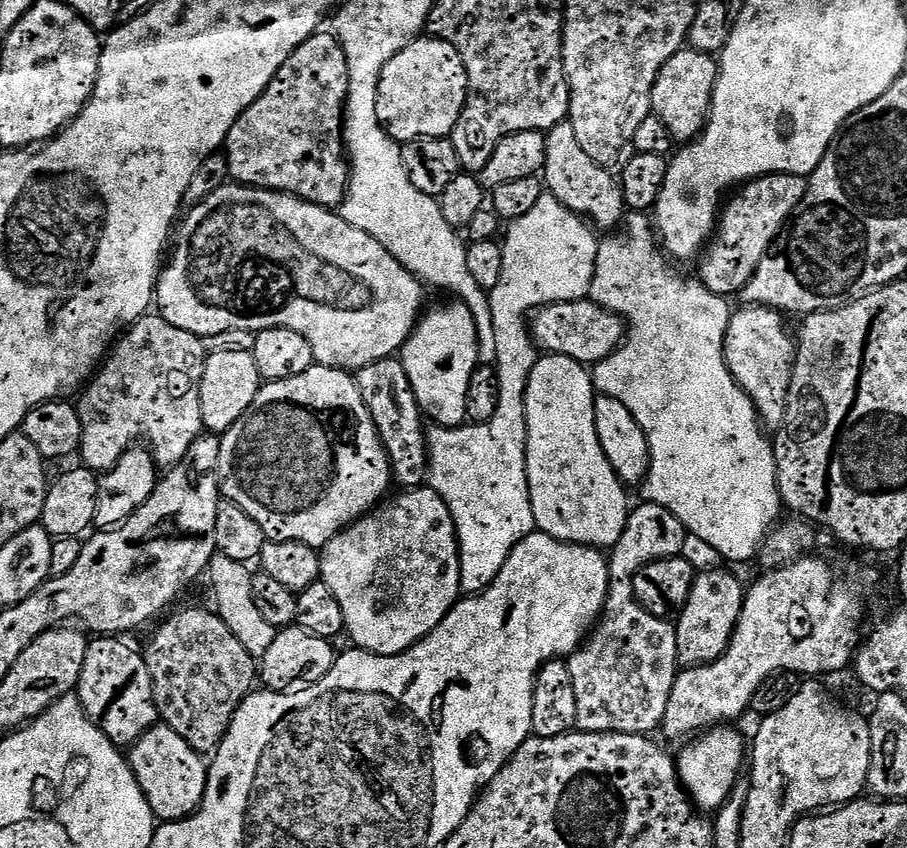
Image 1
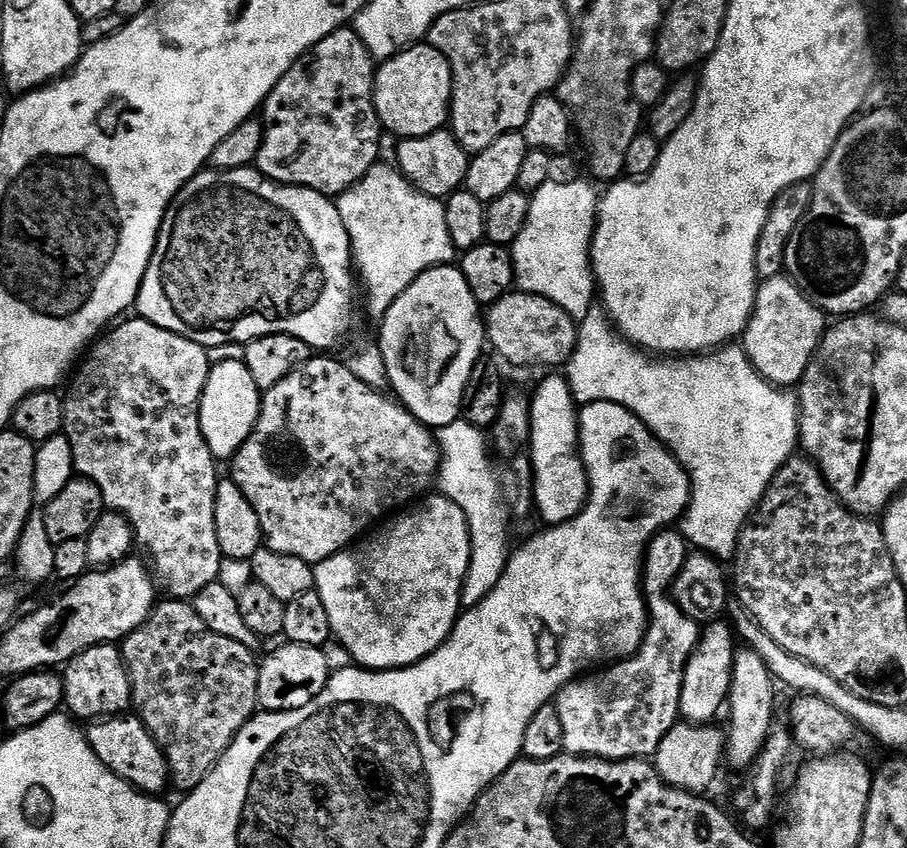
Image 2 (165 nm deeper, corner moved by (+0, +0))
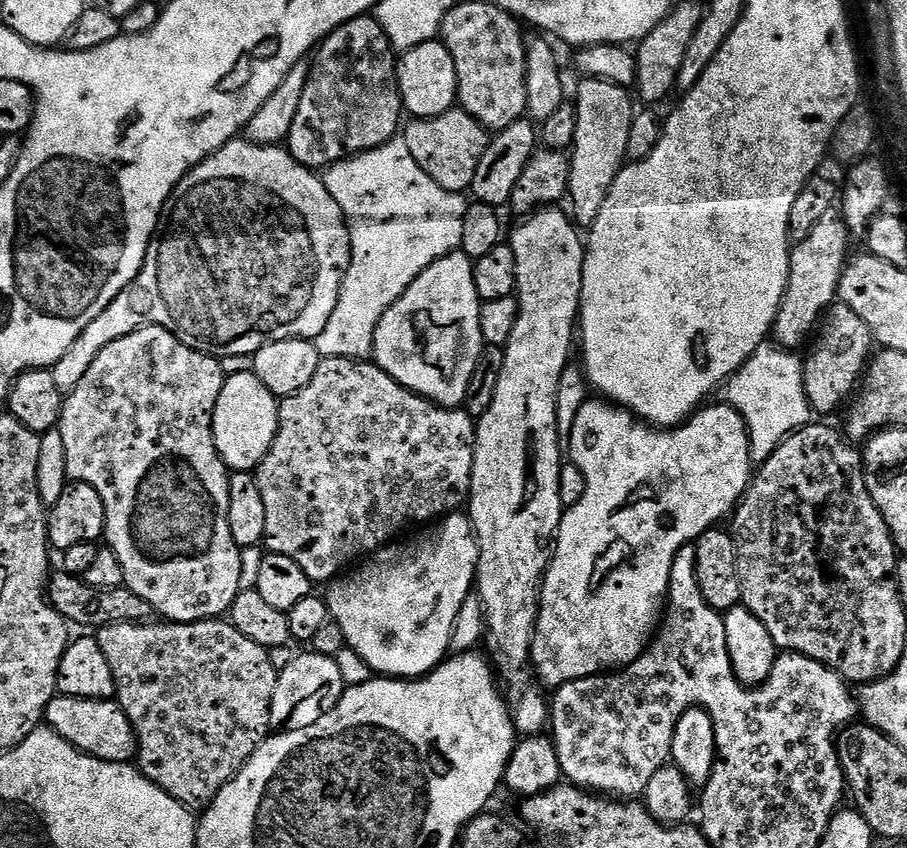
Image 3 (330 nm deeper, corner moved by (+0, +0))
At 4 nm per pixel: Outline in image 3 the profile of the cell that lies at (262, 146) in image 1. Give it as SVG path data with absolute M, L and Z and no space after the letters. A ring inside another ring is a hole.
M375 15L359 16L334 30L315 56L286 151L304 168L327 170L340 160L397 139L404 112L396 77L398 56Z

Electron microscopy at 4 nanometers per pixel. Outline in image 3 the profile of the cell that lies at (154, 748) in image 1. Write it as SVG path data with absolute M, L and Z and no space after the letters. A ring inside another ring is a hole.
M55 695L44 711L47 727L52 728L64 740L69 740L77 750L106 762L126 764L136 760L136 732L130 718L116 703L110 700L83 700L73 696Z

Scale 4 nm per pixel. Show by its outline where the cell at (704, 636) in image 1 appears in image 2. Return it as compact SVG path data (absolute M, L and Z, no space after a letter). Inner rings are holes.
M709 623L700 633L698 646L690 654L684 667L680 690L680 716L689 724L711 725L716 715L721 715L727 705L728 694L732 690L732 667L738 651L737 641L731 627ZM733 640L733 641L732 641Z

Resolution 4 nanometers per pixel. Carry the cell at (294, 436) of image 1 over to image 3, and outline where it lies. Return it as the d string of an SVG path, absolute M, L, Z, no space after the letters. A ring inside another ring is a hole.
M329 356L321 359L310 386L298 390L292 396L285 396L279 401L280 421L274 442L254 475L258 490L262 494L262 506L266 506L266 530L263 547L269 553L277 552L286 558L294 558L298 566L313 582L331 582L349 566L355 565L361 557L367 558L380 548L393 543L411 524L427 525L445 516L451 516L456 508L469 499L472 490L472 467L476 449L476 424L473 417L460 408L441 408L425 396L419 396L408 388L403 388L390 374L386 374L375 362L357 362L341 356Z

